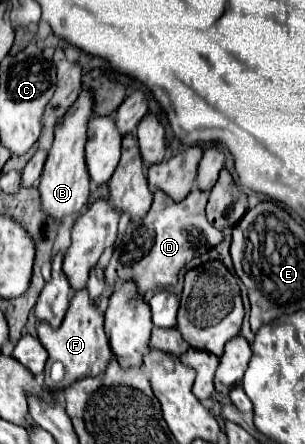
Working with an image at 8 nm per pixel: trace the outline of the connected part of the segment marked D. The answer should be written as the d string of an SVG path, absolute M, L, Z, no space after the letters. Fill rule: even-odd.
M195 187L181 203L173 203L173 199L169 199L163 191L155 191L155 199L147 215L129 223L127 233L121 239L121 249L113 253L105 269L105 281L119 285L133 279L141 295L161 285L175 285L177 273L185 267L185 263L223 241L223 233L211 227L205 219L207 197L207 191Z

